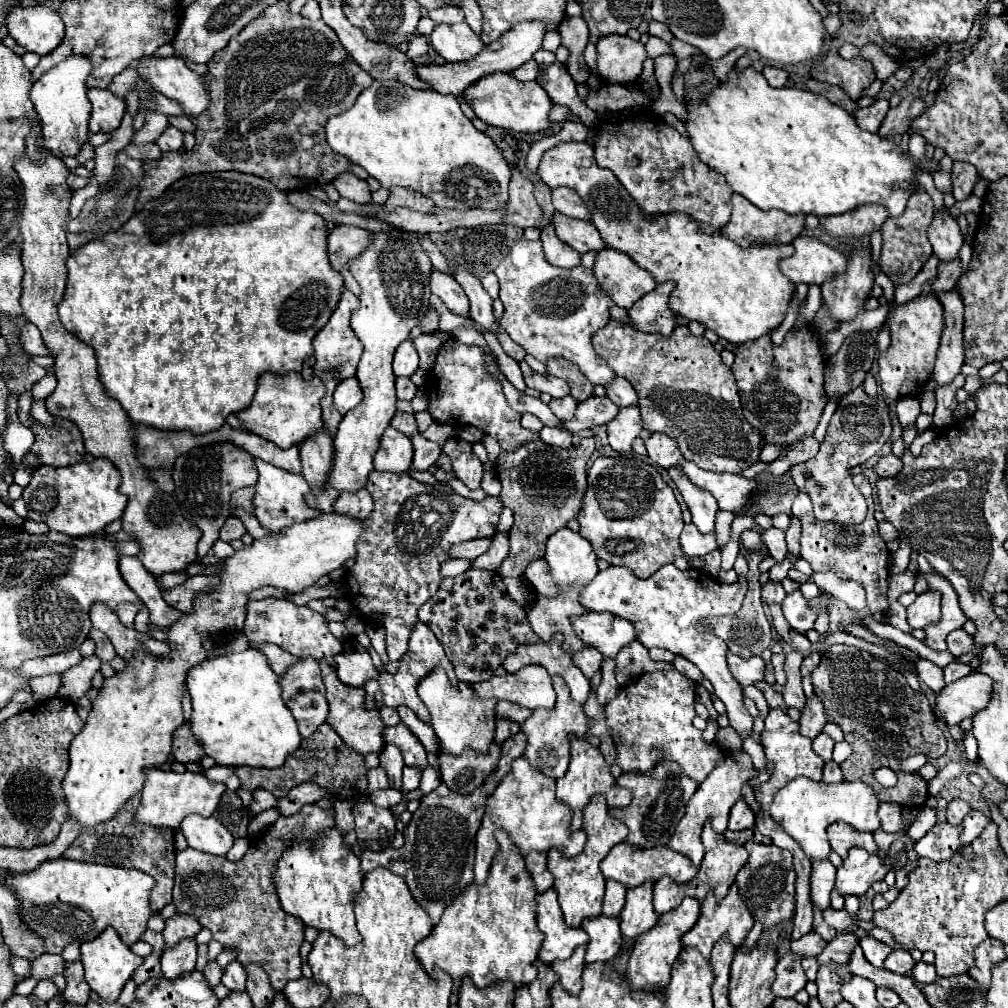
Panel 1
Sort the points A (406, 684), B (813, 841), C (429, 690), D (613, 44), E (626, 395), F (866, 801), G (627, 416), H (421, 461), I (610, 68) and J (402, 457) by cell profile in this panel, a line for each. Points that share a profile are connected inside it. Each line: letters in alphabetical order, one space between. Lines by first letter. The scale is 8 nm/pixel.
A
B F
C
D I
E
G
H
J

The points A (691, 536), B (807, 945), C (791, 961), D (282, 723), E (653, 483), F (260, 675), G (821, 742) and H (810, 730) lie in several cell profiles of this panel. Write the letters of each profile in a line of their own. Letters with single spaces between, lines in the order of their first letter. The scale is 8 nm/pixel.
A
B
C
D F
E
G
H

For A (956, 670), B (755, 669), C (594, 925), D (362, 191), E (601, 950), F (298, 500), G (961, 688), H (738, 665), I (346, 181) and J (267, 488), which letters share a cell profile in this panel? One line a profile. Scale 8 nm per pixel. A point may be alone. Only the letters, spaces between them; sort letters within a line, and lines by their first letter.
A
B H
C E
D I
F J
G

